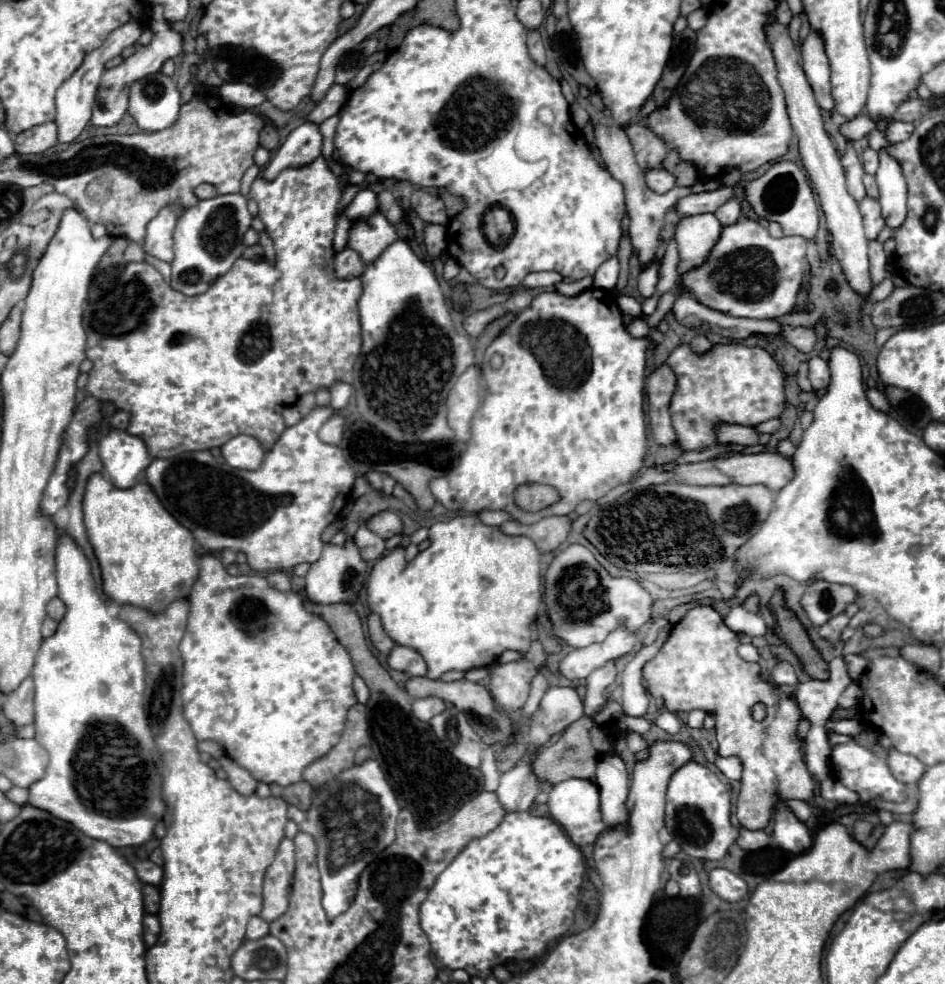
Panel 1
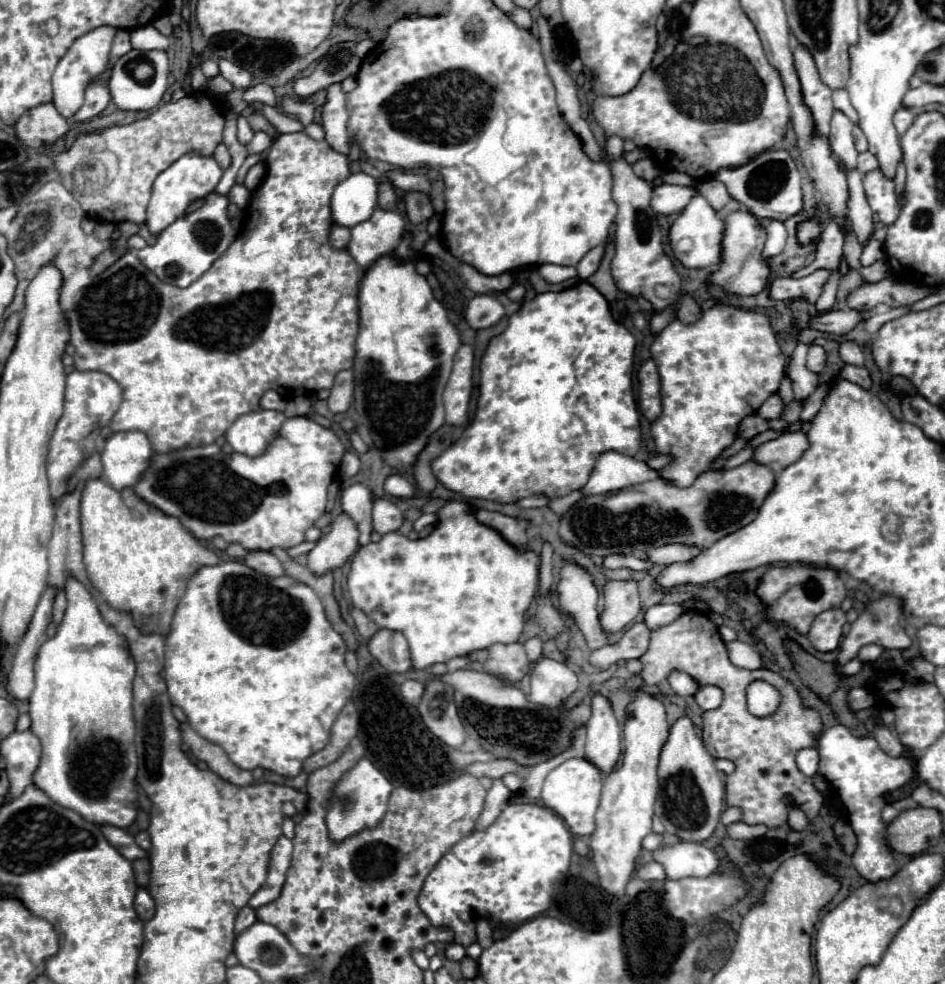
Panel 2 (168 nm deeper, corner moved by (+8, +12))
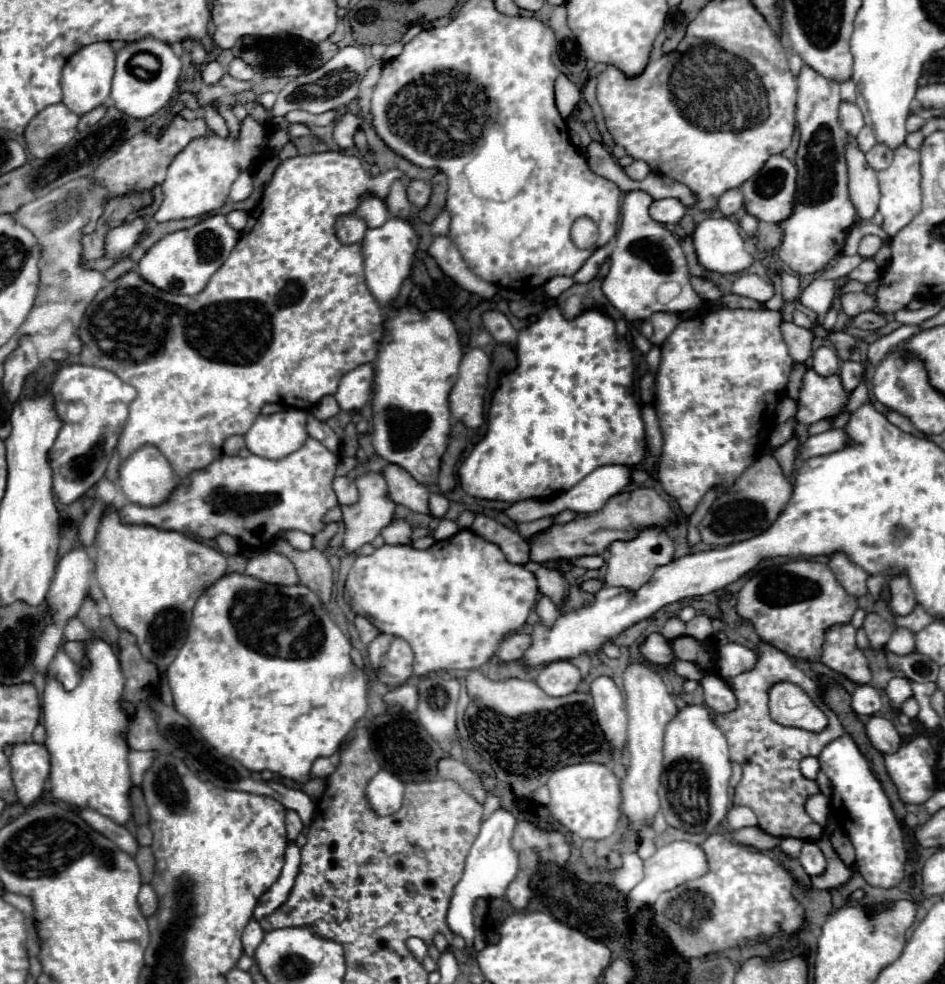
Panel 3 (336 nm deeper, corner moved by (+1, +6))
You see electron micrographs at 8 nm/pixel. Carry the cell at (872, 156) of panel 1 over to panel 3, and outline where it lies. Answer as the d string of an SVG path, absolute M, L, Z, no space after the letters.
M862 127L862 131L858 133L858 143L860 143L860 149L866 153L866 151L870 151L872 147L874 147L874 143L876 143L876 137L874 137L874 133L872 133L872 129L870 127Z

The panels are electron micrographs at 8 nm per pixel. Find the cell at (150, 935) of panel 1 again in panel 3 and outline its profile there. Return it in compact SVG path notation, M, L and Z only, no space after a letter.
M144 883L144 885L140 887L138 905L140 905L140 911L142 911L144 917L150 917L150 915L156 911L156 907L158 907L158 897L156 897L154 889L152 889L148 883Z

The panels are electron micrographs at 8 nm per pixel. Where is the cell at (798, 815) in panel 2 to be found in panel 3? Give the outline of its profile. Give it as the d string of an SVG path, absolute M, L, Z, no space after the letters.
M786 837L786 839L782 839L782 845L780 845L780 849L782 849L782 853L784 853L786 857L790 857L790 859L796 859L796 857L800 855L800 849L802 849L802 845L804 845L804 841L800 841L800 839L792 839L792 837Z

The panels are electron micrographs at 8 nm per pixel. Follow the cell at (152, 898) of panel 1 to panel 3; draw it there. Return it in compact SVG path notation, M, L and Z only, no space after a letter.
M138 847L138 853L134 855L138 867L140 867L140 875L144 883L150 883L152 875L154 875L154 857L152 857L152 849L150 847Z

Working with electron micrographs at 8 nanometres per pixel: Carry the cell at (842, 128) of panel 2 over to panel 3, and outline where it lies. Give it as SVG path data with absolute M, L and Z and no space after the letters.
M850 101L840 103L840 125L850 135L858 135L858 131L864 127L862 111L858 109L856 103L850 103Z

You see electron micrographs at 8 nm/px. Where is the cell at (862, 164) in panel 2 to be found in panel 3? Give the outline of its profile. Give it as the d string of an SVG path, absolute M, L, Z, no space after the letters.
M876 143L876 145L866 153L866 159L868 159L870 167L876 169L876 171L886 169L886 167L890 165L892 157L894 157L894 151L892 151L888 145L882 145L882 143Z

